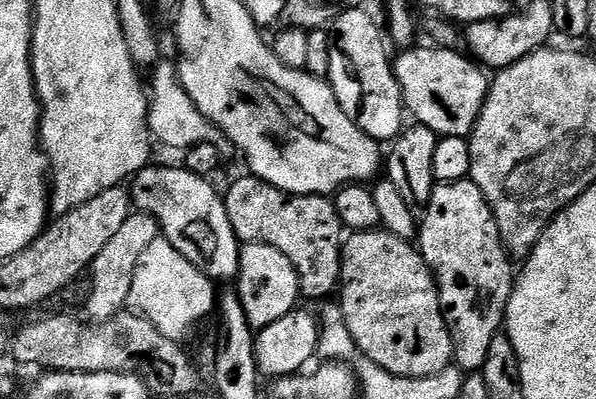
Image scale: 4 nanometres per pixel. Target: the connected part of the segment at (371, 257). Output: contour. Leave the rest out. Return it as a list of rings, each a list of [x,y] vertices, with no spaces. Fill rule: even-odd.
[[[382,229],[354,232],[343,244],[343,269],[346,272],[345,282],[341,287],[343,316],[349,325],[349,333],[353,333],[353,341],[359,346],[359,351],[362,355],[372,359],[381,369],[385,369],[389,373],[400,375],[401,377],[409,377],[410,379],[433,377],[434,373],[441,373],[441,369],[452,366],[455,350],[451,344],[451,334],[449,333],[447,322],[443,316],[443,310],[439,304],[439,287],[435,284],[435,276],[432,275],[429,265],[423,260],[423,255],[419,252],[418,246],[414,242],[397,237],[393,233]]]

